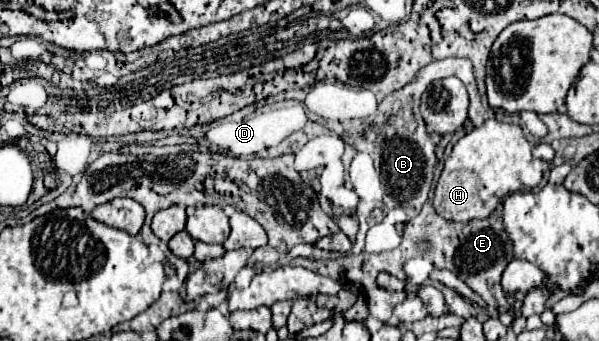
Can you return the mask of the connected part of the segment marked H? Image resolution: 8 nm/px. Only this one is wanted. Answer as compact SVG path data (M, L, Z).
M489 119L481 127L475 127L457 141L451 157L445 161L441 179L435 187L435 211L443 219L469 223L471 219L489 217L503 197L537 187L543 179L543 161L535 159L531 149L519 125Z

